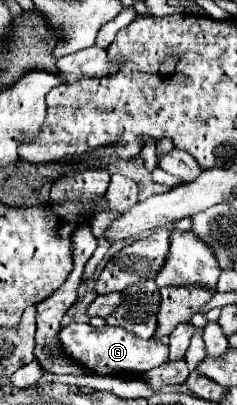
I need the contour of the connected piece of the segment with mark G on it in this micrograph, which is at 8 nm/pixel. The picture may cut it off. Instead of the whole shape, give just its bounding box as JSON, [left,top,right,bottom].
[61,323,169,375]

